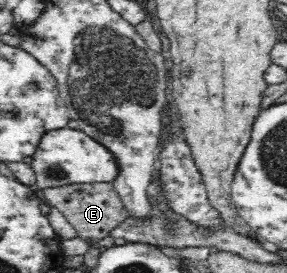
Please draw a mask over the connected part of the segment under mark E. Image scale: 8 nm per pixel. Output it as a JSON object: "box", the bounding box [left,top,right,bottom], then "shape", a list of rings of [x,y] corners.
{"box":[43,183,128,246],"shape":[[[76,183],[63,187],[45,188],[43,196],[45,196],[47,204],[51,208],[56,208],[69,221],[69,224],[73,226],[75,232],[77,232],[77,236],[83,238],[87,243],[93,241],[99,243],[101,246],[108,244],[110,242],[111,231],[119,228],[128,218],[123,201],[112,183]]]}

